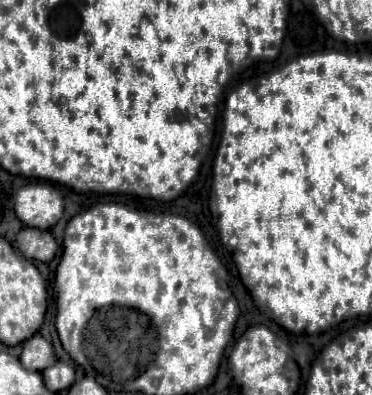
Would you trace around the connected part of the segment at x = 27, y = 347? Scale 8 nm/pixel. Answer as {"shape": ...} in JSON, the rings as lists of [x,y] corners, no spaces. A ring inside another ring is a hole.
{"shape":[[[35,334],[33,338],[25,340],[23,342],[23,354],[21,354],[21,364],[27,368],[27,370],[45,370],[49,368],[51,364],[55,364],[57,358],[55,358],[55,352],[53,352],[53,346],[41,336],[41,334]]]}

